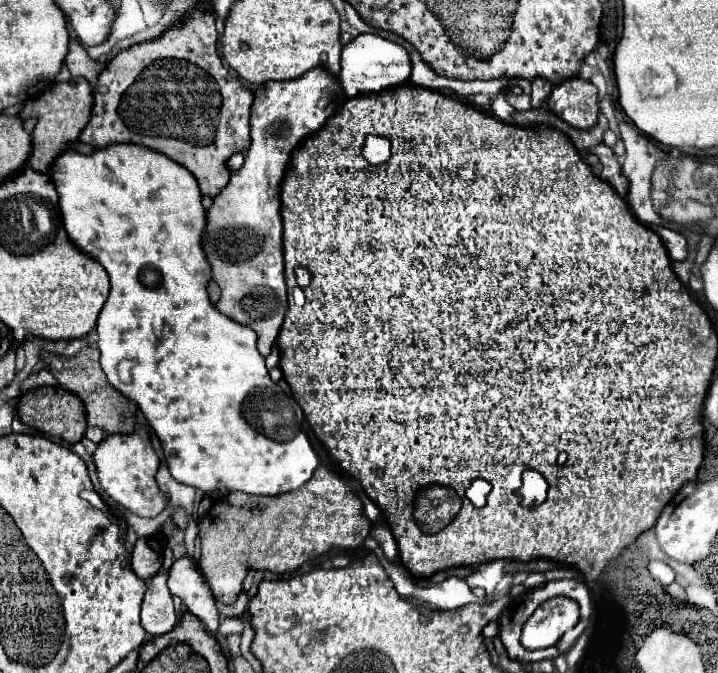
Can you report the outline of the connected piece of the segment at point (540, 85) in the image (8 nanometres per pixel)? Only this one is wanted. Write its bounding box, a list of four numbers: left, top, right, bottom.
[532,76,552,108]

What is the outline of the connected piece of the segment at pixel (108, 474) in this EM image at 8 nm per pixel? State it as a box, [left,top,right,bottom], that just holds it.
[92,426,166,518]

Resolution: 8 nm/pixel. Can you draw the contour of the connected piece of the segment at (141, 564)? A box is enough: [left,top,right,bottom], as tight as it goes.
[132,538,162,580]

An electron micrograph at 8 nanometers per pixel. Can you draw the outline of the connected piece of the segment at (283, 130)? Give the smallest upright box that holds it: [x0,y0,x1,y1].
[202,66,348,358]

